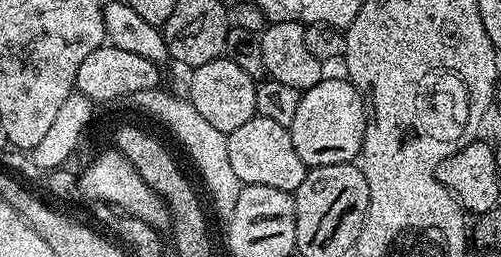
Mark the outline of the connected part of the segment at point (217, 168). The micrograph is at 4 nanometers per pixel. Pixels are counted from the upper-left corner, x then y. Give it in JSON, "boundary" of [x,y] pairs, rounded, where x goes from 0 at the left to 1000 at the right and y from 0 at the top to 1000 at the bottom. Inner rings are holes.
{"boundary":[[[323,350],[289,354],[265,374],[263,401],[285,416],[295,444],[309,447],[347,521],[349,549],[363,556],[365,580],[379,599],[381,626],[395,646],[413,735],[427,755],[429,813],[443,833],[443,844],[457,844],[471,813],[471,782],[479,782],[487,716],[479,704],[479,689],[471,689],[471,658],[463,658],[463,626],[455,611],[451,521],[439,502],[429,502],[407,455],[399,455],[399,440],[391,440],[377,381],[353,385],[343,358]]]}

